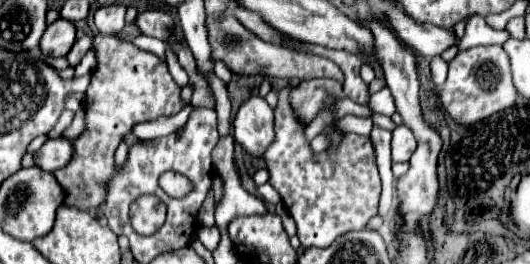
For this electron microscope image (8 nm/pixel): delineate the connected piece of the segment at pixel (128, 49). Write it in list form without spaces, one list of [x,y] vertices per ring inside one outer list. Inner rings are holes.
[[[96,35],[94,37],[94,49],[96,49],[96,67],[94,67],[92,81],[90,81],[88,91],[86,91],[86,127],[72,141],[72,147],[74,147],[72,161],[64,169],[54,171],[58,183],[62,185],[62,189],[66,193],[64,205],[78,207],[78,209],[84,209],[84,211],[96,209],[98,205],[104,203],[108,181],[110,181],[112,173],[116,171],[114,153],[116,153],[118,145],[122,143],[124,135],[132,133],[132,129],[138,123],[156,121],[158,117],[176,115],[184,107],[184,103],[180,99],[180,87],[174,83],[174,79],[168,71],[168,65],[162,59],[158,59],[154,53],[142,51],[142,49],[134,47],[130,41],[118,39],[114,35]]]

